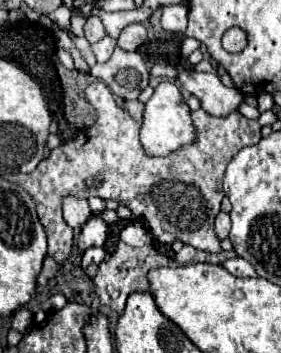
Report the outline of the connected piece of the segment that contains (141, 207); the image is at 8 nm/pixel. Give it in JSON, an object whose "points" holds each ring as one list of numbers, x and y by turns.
{"points":[[96,81,86,87,86,99,98,111,96,123,82,131,76,139,50,151,48,159,28,175,18,175,18,185,24,187,36,203,40,223,48,235,48,255,58,263,66,261,74,245,74,230,67,225,62,213,62,197,102,197,118,201,132,211,134,219,142,219,150,233,160,243,182,241,196,249,218,253,220,241,214,233,214,217,220,211,224,197,222,177,230,159,248,145,260,141,258,121,250,121,240,111,226,117,214,117,198,109,192,113,196,125,196,143,182,147,168,157,148,157,142,151,138,131,142,125,144,105,140,101,118,107,110,89]]}

